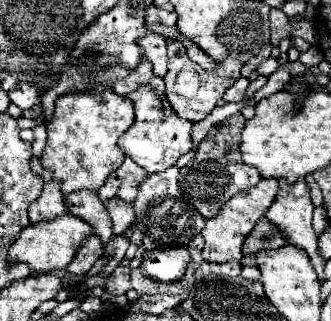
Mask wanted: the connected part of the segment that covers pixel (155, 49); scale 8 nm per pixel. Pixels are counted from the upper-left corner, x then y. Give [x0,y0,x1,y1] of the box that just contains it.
[137,33,167,77]

